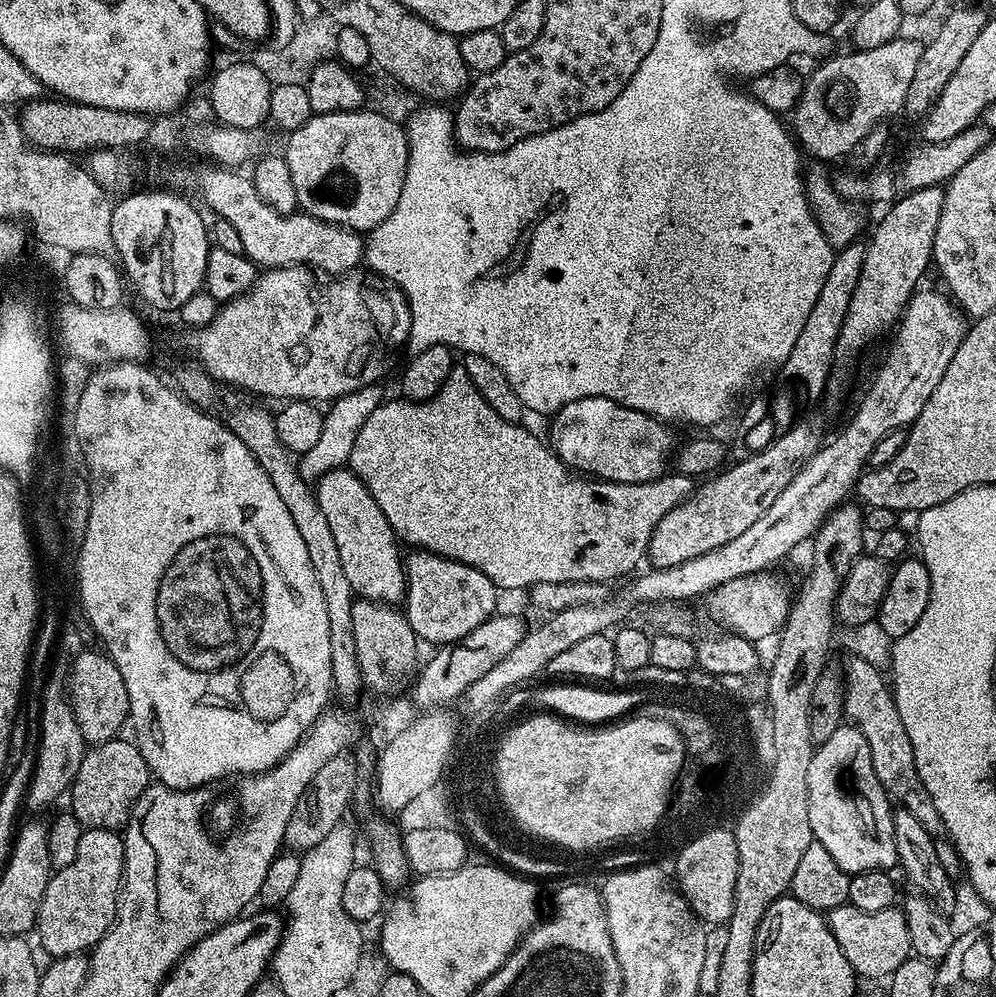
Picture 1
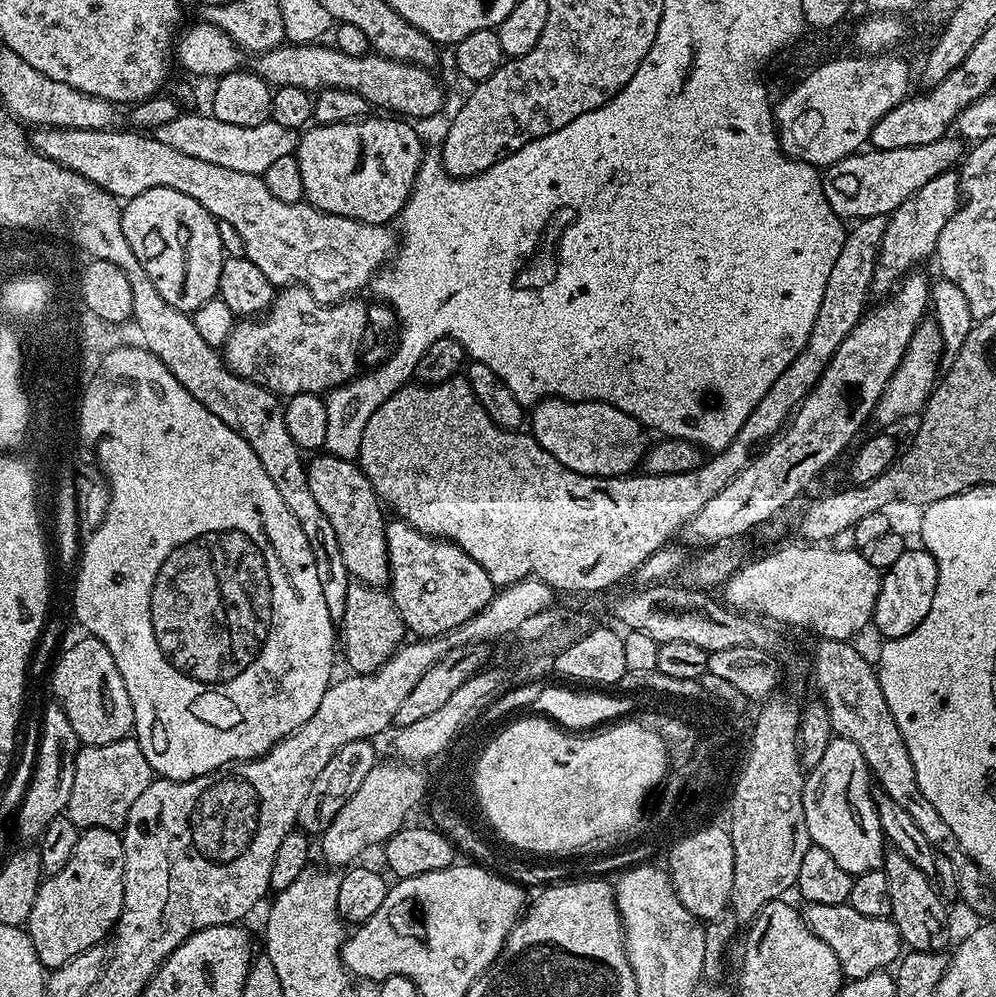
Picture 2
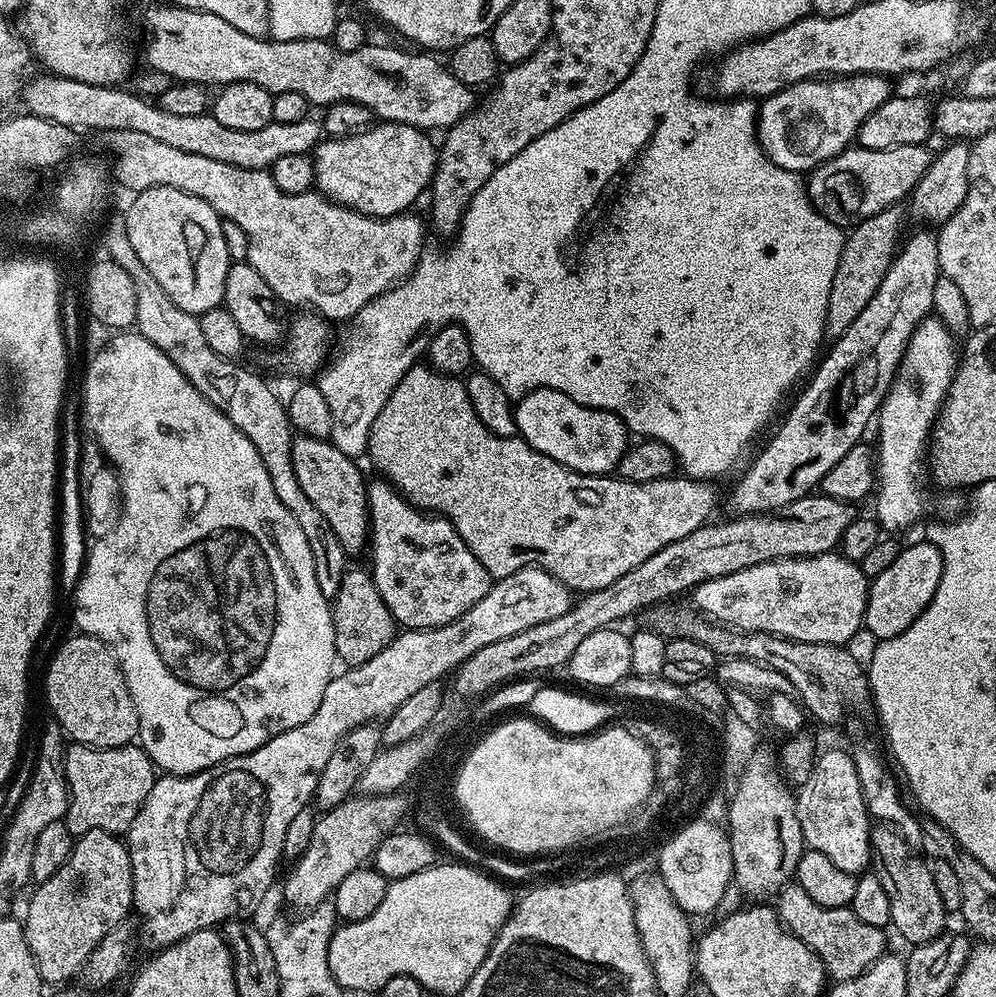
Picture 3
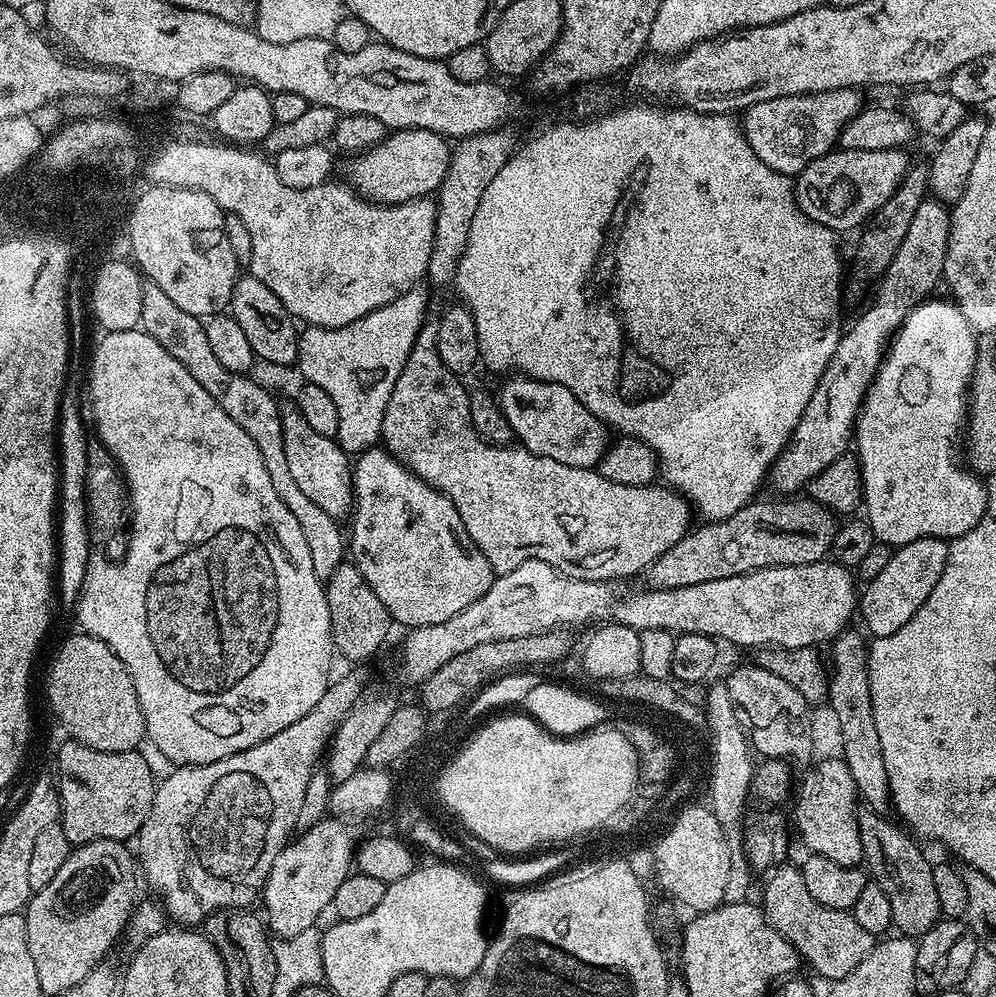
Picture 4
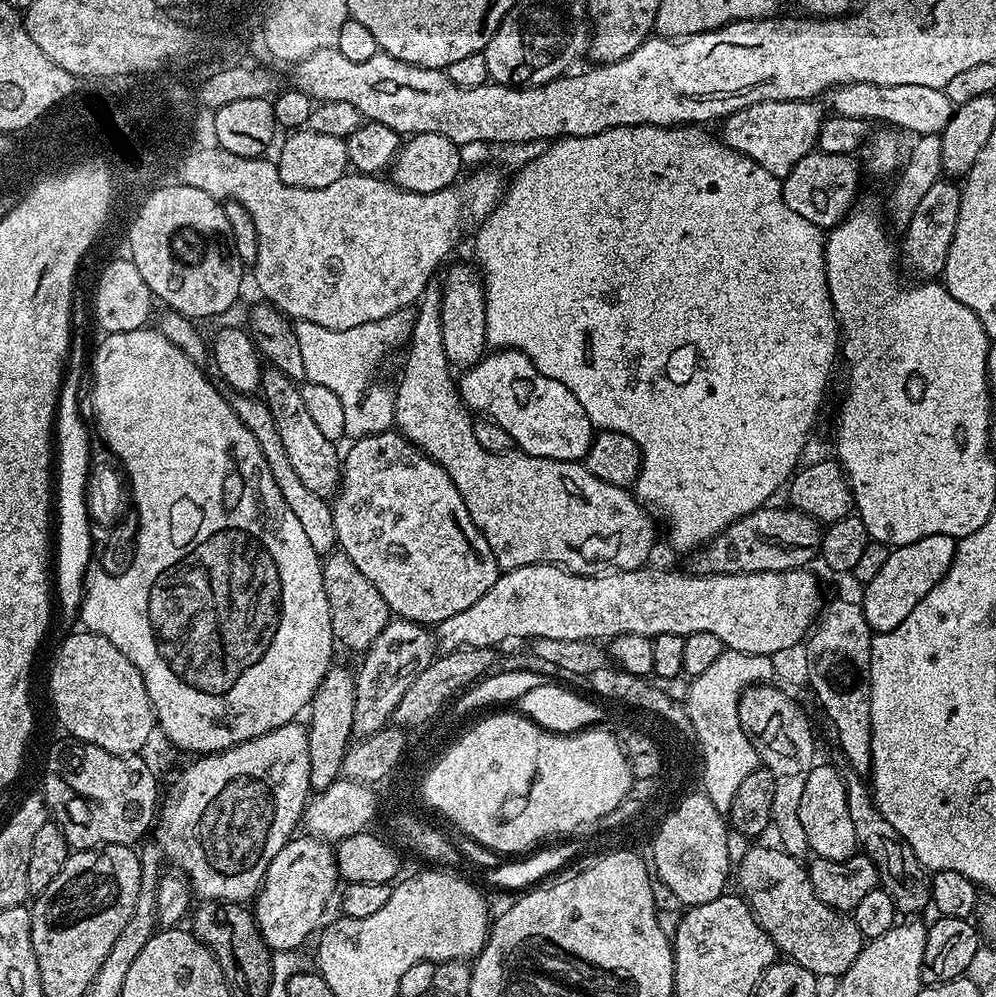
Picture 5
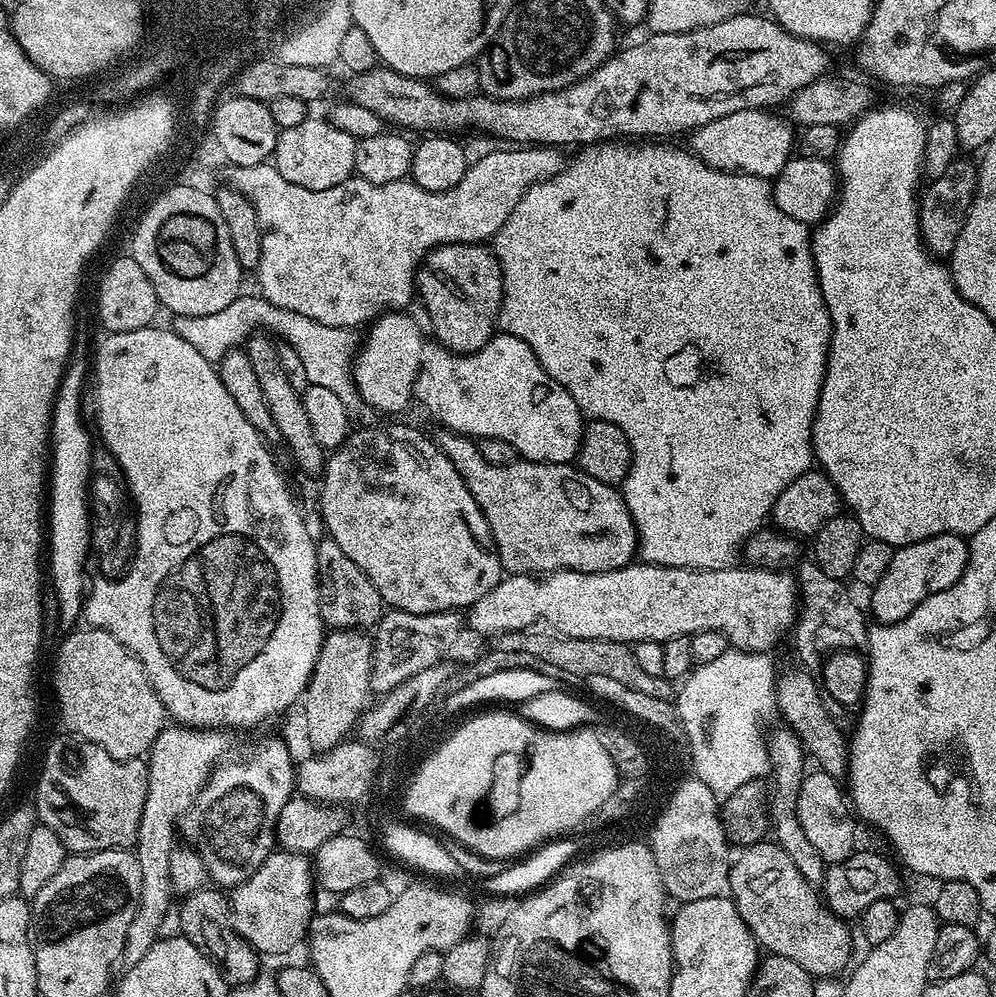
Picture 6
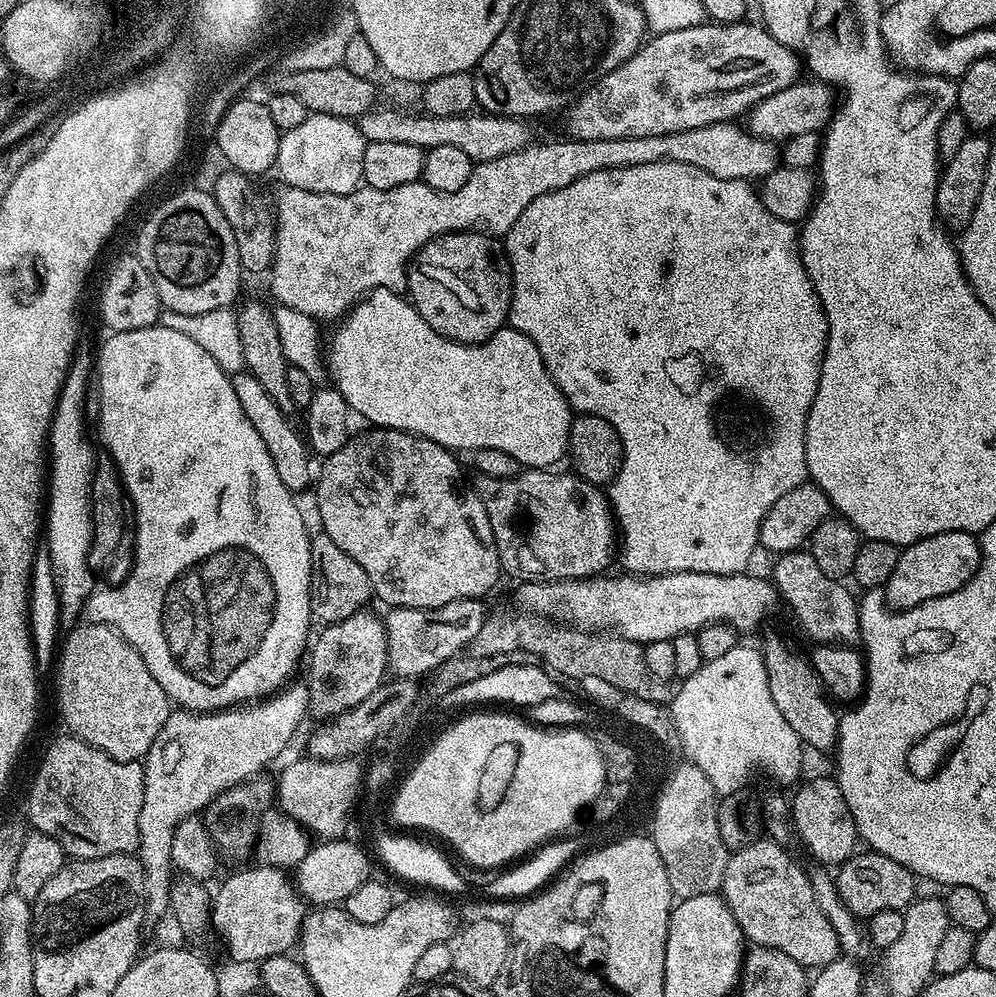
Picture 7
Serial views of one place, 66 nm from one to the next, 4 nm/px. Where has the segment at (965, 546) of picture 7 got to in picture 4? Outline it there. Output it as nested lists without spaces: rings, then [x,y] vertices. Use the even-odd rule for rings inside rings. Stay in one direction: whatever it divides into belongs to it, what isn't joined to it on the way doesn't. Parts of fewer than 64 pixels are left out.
[[[923,536],[909,544],[899,545],[893,551],[890,562],[886,562],[886,567],[863,585],[858,596],[858,616],[864,619],[869,637],[894,634],[894,630],[906,626],[906,622],[918,614],[922,602],[930,598],[930,590],[938,586],[942,570],[946,570],[948,545],[949,541],[933,536]]]

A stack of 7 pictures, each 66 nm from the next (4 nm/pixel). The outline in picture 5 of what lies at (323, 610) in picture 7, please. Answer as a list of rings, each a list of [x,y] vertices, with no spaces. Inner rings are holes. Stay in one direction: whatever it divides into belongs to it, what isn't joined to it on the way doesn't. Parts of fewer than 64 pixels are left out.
[[[329,552],[322,567],[322,582],[326,590],[326,602],[330,606],[333,641],[339,647],[341,644],[352,652],[363,654],[388,624],[390,613],[386,598],[382,598],[378,590],[374,590],[374,582],[370,582],[370,578],[366,578],[366,574],[362,574],[362,570],[358,570],[358,566],[354,566],[354,562],[350,562],[344,552]]]

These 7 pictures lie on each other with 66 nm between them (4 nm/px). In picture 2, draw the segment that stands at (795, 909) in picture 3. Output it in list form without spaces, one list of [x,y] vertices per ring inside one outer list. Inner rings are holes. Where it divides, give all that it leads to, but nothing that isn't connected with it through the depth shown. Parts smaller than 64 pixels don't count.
[[[808,904],[802,912],[804,921],[834,950],[838,966],[842,966],[848,980],[866,978],[866,974],[891,969],[902,956],[902,941],[898,926],[891,918],[866,918],[847,904]]]

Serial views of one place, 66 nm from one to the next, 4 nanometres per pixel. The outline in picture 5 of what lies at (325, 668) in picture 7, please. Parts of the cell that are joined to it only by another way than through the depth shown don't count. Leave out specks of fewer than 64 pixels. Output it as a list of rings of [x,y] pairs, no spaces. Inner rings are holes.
[[[333,666],[322,678],[312,703],[307,709],[306,731],[308,733],[308,786],[313,793],[326,790],[335,780],[341,779],[344,756],[353,739],[354,698],[356,677],[351,671]]]

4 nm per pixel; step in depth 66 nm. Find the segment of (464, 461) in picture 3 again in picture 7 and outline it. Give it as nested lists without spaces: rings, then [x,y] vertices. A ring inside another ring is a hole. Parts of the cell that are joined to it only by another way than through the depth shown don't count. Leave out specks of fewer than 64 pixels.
[[[529,468],[521,470],[516,476],[511,476],[505,480],[490,478],[489,476],[480,476],[475,481],[474,487],[480,493],[482,502],[486,506],[486,514],[490,518],[490,526],[494,530],[494,538],[498,546],[500,555],[500,566],[505,577],[513,576],[516,582],[551,582],[553,580],[582,580],[599,576],[605,571],[604,568],[614,560],[613,549],[618,544],[618,525],[614,519],[612,506],[608,502],[608,497],[597,485],[591,484],[589,480],[583,480],[580,476],[573,474],[571,471],[556,472],[560,470],[545,470],[543,468]],[[528,519],[528,529],[520,528],[520,520]]]

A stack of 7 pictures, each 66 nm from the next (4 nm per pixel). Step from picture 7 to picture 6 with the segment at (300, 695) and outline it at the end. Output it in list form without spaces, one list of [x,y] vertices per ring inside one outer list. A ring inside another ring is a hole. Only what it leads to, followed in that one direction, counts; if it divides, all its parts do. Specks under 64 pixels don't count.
[[[166,726],[146,753],[148,793],[134,845],[138,871],[142,874],[142,894],[138,898],[138,910],[134,910],[134,919],[127,930],[121,956],[125,967],[136,965],[161,937],[160,930],[174,898],[170,882],[170,854],[178,844],[178,825],[186,810],[190,810],[196,795],[204,788],[213,767],[225,759],[228,740],[224,736],[227,735],[220,730]]]

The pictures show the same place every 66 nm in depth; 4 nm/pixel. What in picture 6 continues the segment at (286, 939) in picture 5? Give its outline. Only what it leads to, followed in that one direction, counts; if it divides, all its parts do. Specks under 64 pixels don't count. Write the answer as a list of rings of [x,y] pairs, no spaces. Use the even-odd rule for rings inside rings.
[[[274,850],[254,870],[254,874],[237,888],[231,889],[232,925],[258,954],[280,956],[305,939],[312,923],[312,888],[314,864],[305,853]]]

